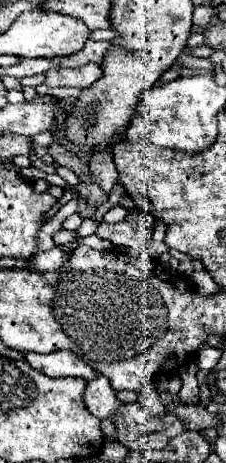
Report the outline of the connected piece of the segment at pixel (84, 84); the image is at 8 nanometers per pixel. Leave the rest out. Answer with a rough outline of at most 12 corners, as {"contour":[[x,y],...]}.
{"contour":[[100,64],[52,68],[48,88],[88,88],[102,76]]}

